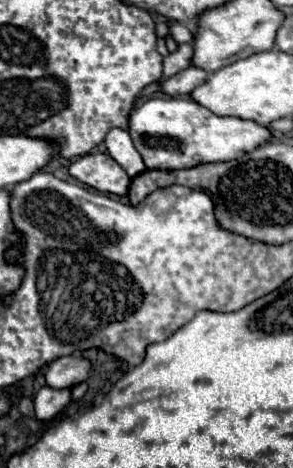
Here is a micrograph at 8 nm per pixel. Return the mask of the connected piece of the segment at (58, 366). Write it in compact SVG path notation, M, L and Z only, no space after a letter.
M60 357L56 361L50 363L48 371L46 371L46 385L48 387L54 387L54 389L72 389L74 385L86 381L88 377L88 369L90 369L90 363L86 359L80 359L80 357Z

